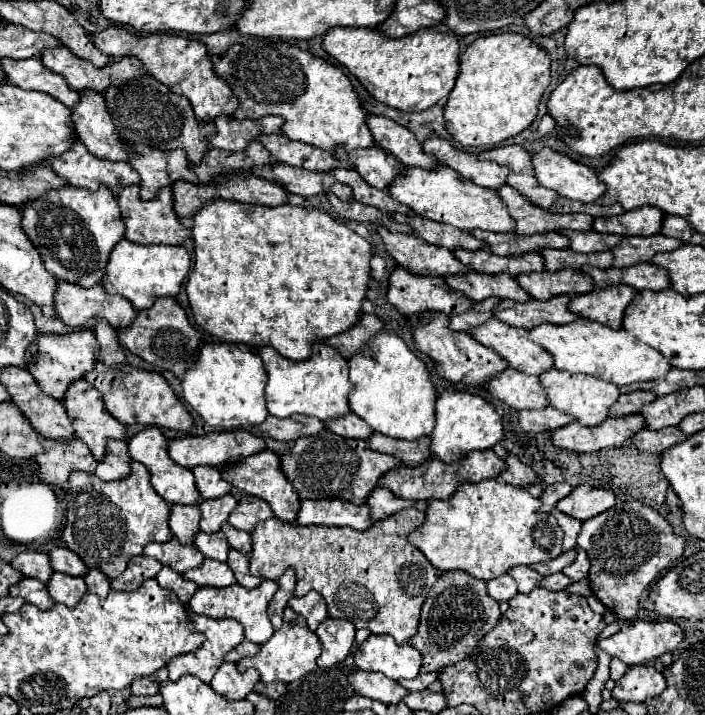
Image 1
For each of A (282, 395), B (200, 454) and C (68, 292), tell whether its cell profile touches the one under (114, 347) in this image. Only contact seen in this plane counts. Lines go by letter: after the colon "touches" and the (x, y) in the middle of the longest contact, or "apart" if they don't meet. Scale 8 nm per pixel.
A: apart
B: apart
C: touches (106, 323)

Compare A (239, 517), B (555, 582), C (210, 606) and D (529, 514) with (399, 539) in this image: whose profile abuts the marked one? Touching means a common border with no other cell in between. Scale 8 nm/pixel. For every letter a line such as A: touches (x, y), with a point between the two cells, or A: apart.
A: touches (261, 523)
B: apart
C: touches (270, 580)
D: touches (419, 549)

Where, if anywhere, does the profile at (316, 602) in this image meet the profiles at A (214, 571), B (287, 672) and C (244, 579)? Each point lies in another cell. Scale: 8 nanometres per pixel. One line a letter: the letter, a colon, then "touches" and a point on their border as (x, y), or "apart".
A: apart
B: touches (303, 616)
C: apart

